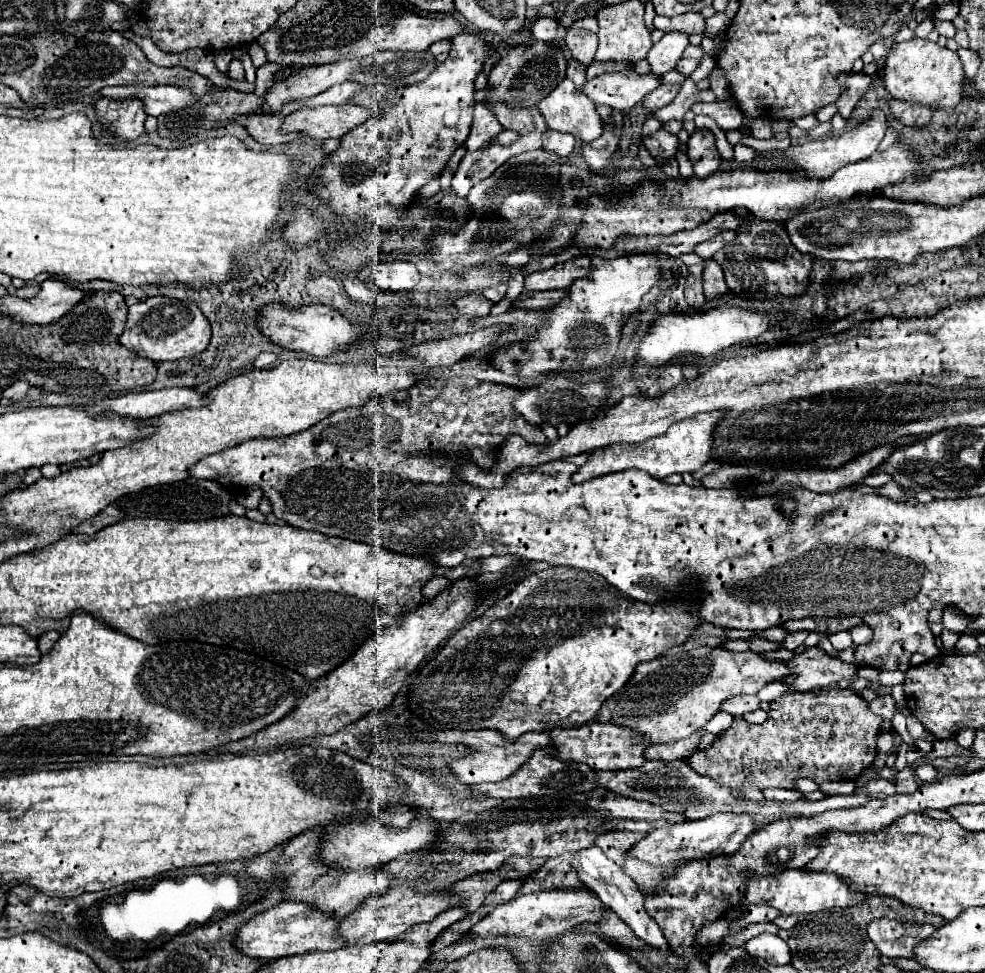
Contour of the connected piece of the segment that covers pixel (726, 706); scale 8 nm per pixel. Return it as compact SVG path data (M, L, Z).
M734 696L722 704L722 710L732 714L732 716L742 716L742 714L754 712L758 708L760 708L758 696Z

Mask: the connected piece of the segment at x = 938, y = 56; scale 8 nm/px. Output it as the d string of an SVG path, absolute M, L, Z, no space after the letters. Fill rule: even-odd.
M912 38L910 42L898 44L890 50L884 62L884 86L894 100L928 104L932 108L944 108L948 112L952 112L952 108L960 102L964 94L964 76L966 74L956 52L920 38Z

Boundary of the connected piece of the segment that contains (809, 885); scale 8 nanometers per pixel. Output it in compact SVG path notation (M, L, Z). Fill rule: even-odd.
M784 870L782 874L774 876L760 876L752 878L746 884L746 900L756 902L770 902L774 908L778 908L782 914L810 914L820 912L828 908L850 908L864 900L862 892L852 892L852 888L846 888L838 876L830 876L830 872L802 872L802 870Z

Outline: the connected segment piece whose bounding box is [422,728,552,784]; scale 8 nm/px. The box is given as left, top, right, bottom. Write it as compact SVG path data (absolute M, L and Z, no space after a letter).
M444 730L444 732L434 732L434 734L422 734L424 740L428 742L442 742L442 744L468 744L474 746L476 752L460 758L460 760L452 760L448 766L450 770L458 776L458 780L462 784L480 784L480 782L500 782L510 778L518 768L522 768L522 764L526 764L526 760L530 760L530 756L536 750L544 750L552 746L550 734L548 732L526 732L524 736L520 736L514 742L508 742L500 736L500 732L496 730Z

